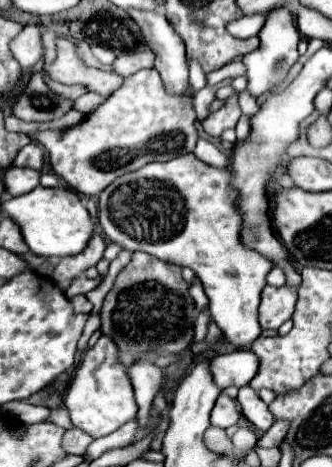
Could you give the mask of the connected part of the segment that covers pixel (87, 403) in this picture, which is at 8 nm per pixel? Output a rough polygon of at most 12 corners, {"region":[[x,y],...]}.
{"region":[[101,335],[65,393],[93,439],[135,419],[117,347]]}

